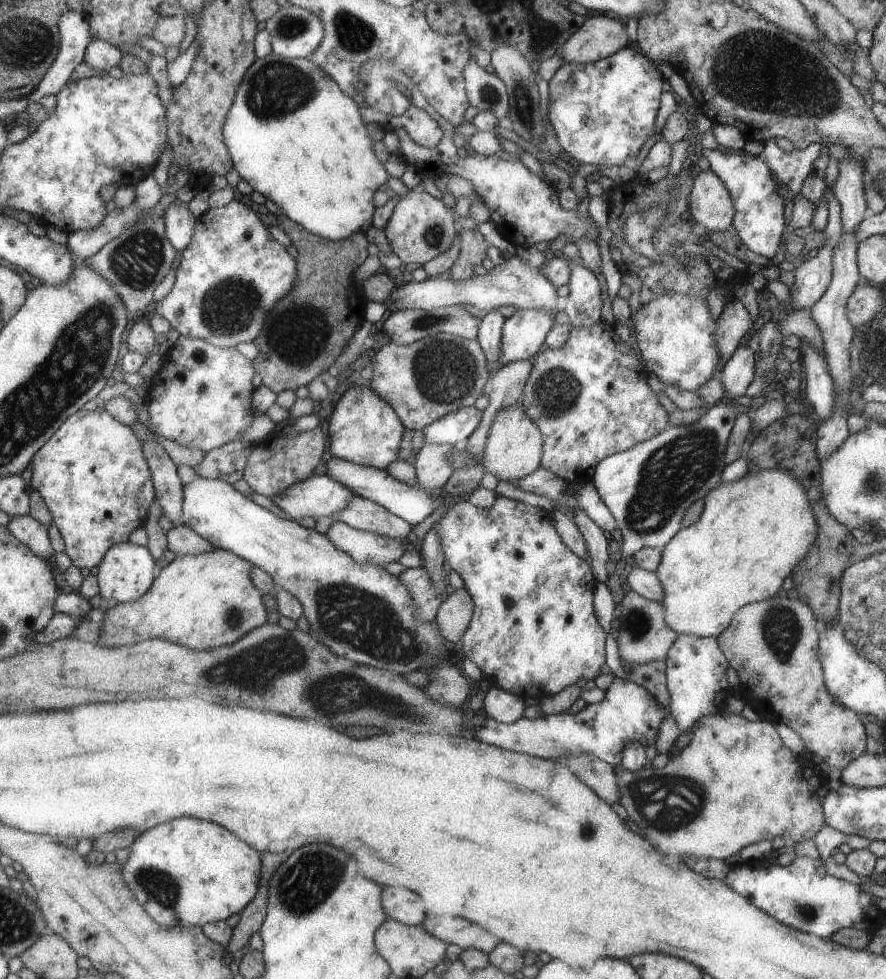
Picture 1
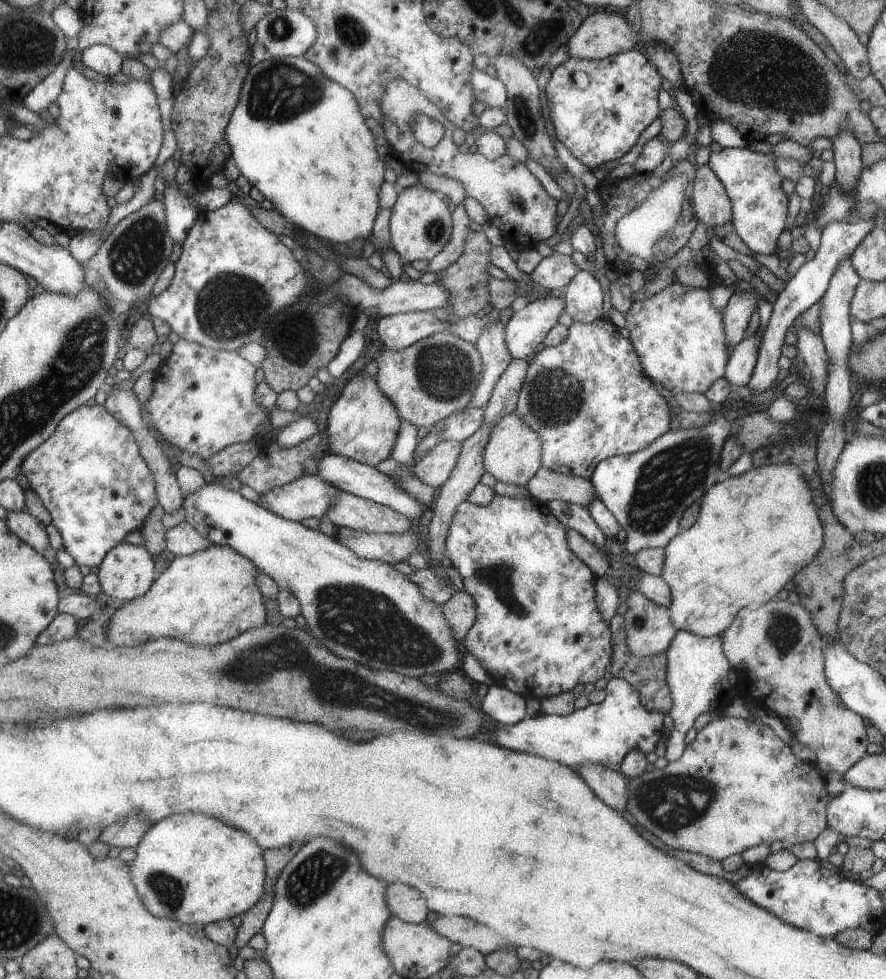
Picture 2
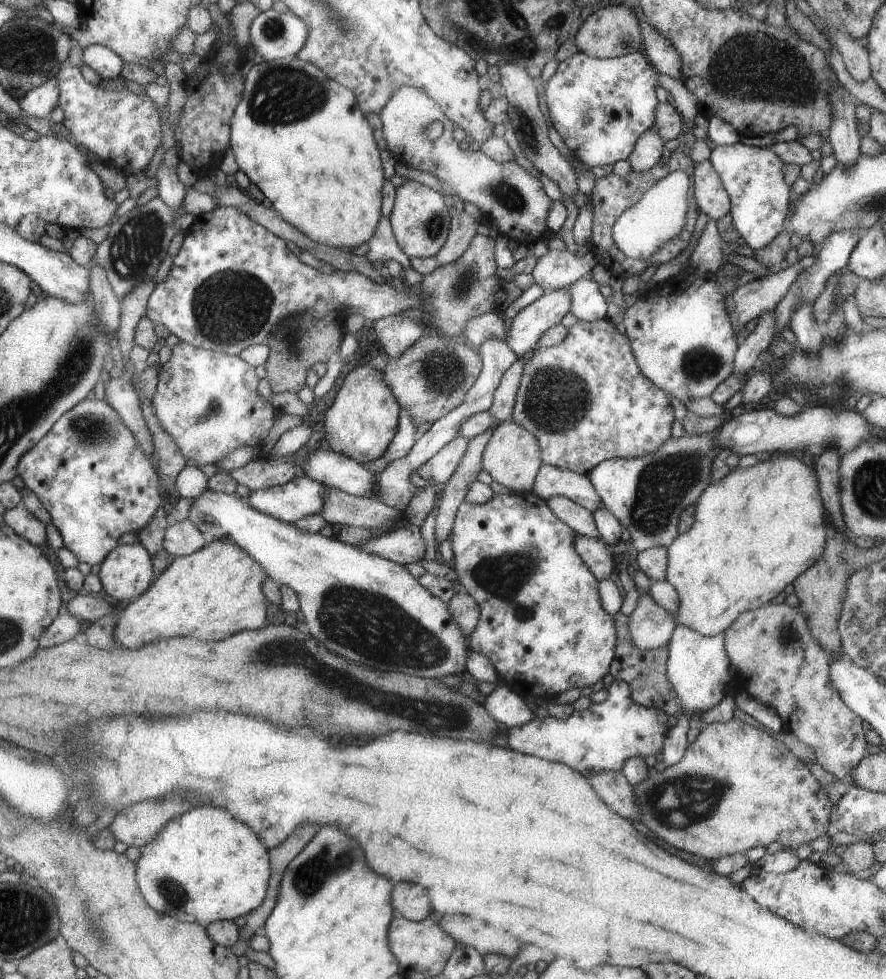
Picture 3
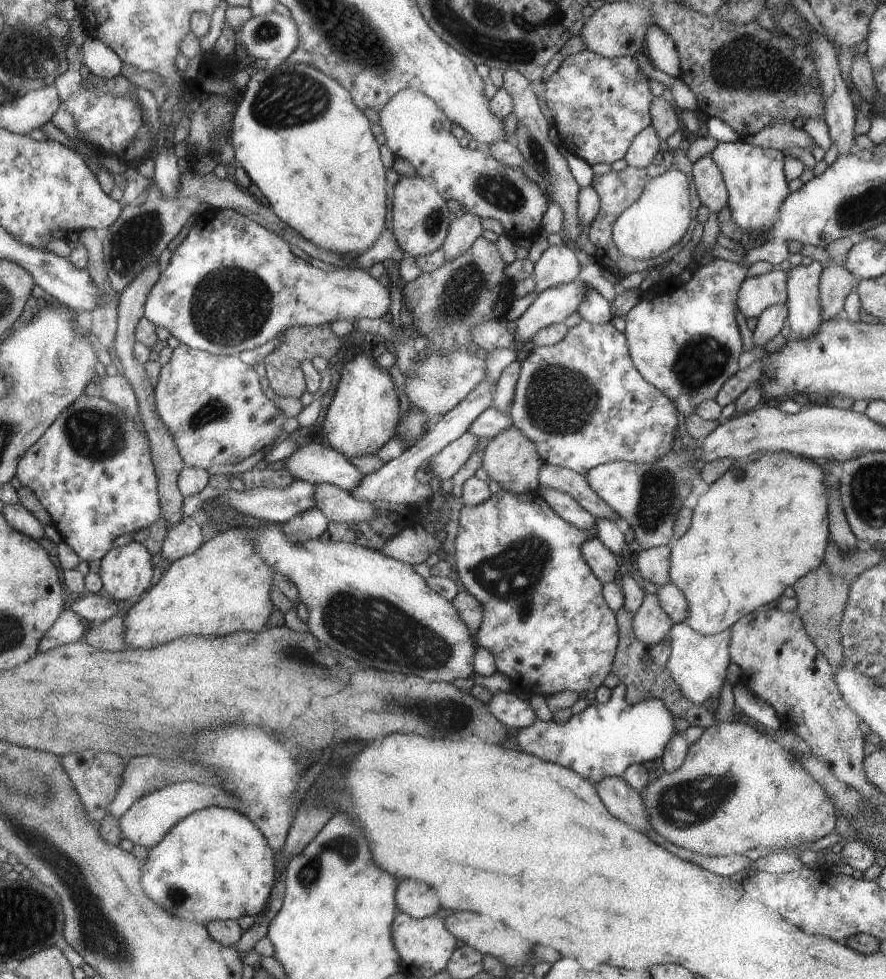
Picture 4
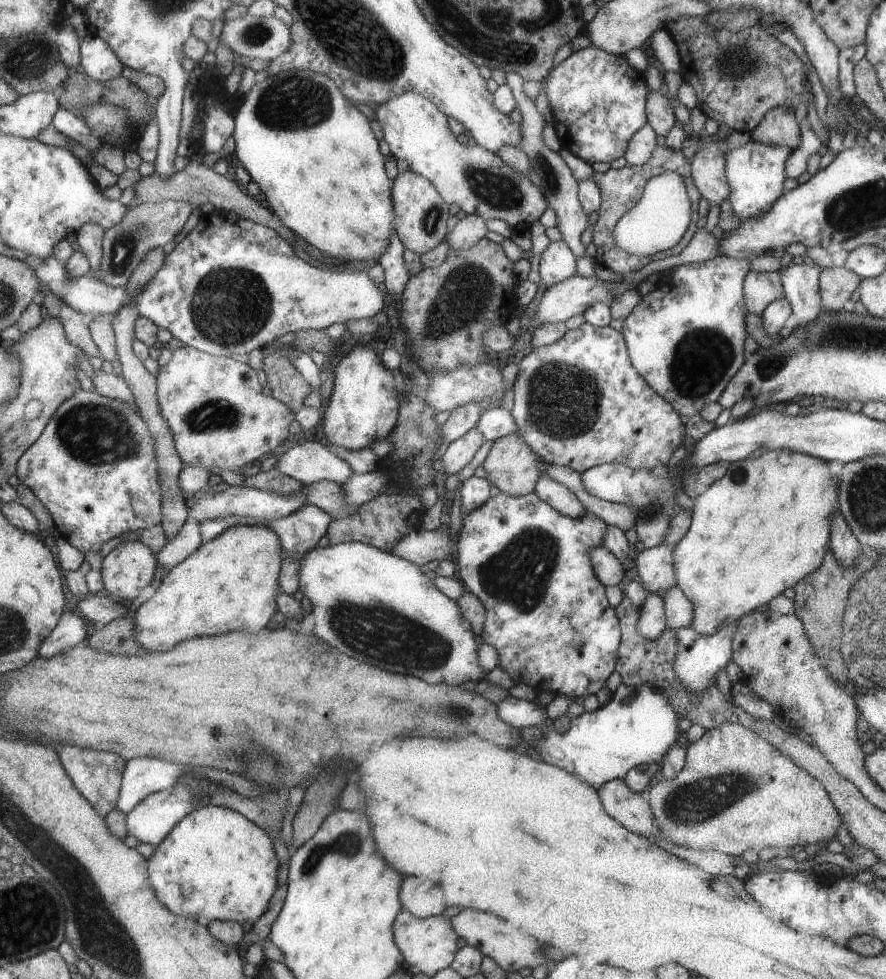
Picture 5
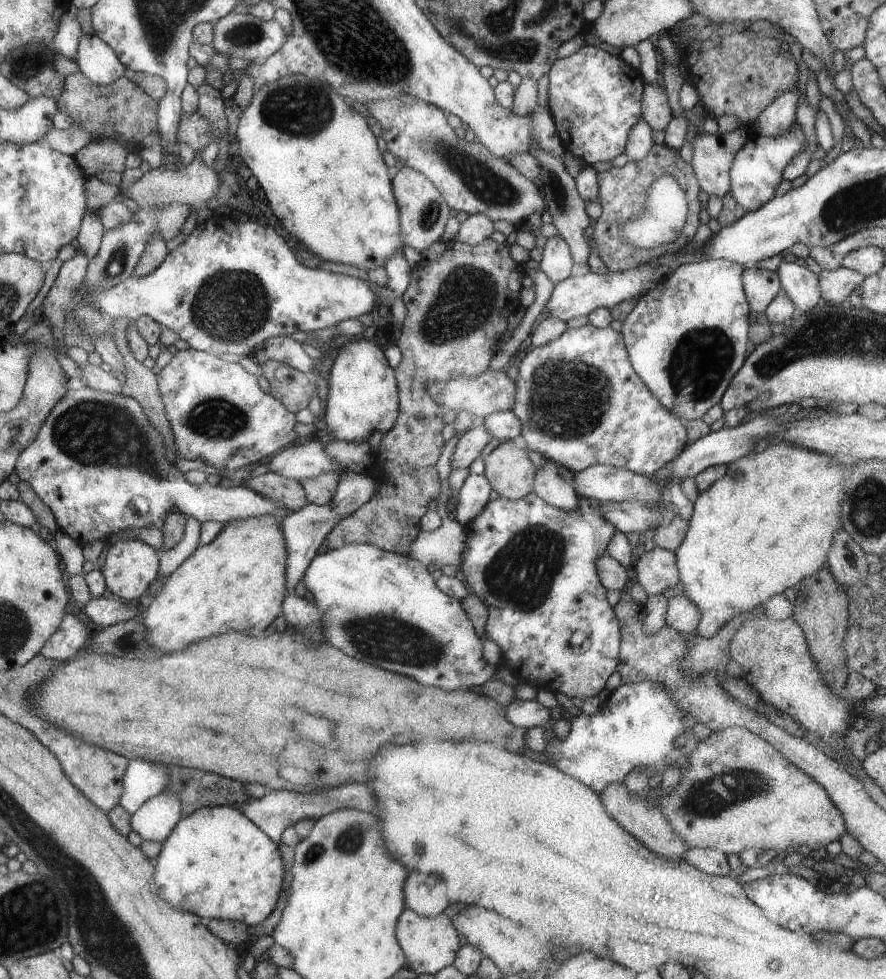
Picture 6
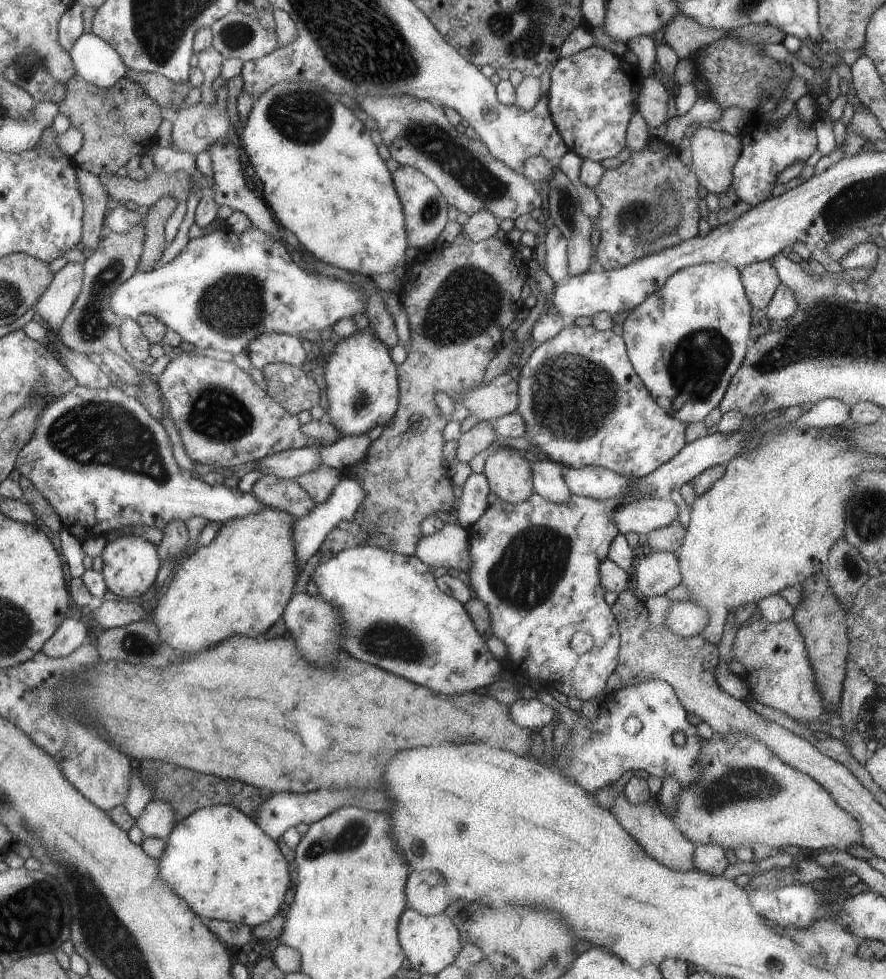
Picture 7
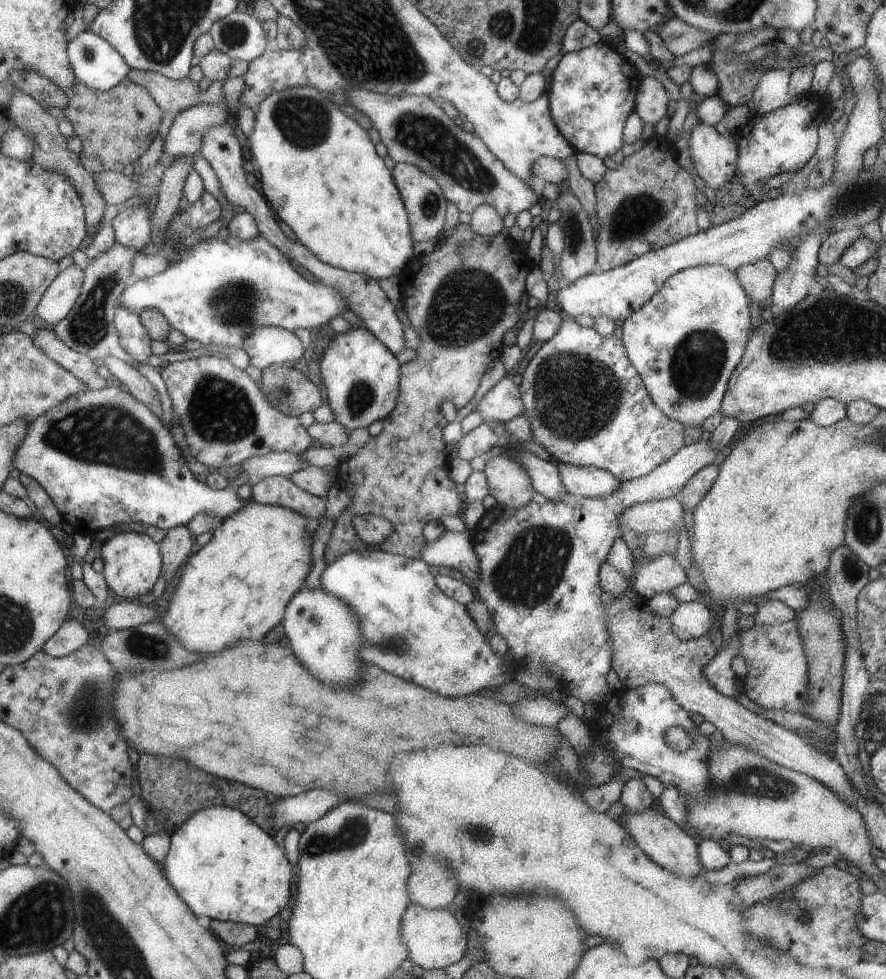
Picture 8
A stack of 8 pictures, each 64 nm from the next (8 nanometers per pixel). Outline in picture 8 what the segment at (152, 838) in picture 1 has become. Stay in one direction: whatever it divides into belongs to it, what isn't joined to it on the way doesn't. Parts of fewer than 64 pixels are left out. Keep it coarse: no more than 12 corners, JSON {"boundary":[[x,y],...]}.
{"boundary":[[201,808],[165,876],[206,920],[260,928],[291,864],[259,825]]}

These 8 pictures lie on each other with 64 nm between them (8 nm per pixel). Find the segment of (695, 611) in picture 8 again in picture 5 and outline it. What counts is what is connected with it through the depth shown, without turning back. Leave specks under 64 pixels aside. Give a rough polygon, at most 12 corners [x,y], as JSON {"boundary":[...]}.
{"boundary":[[677,585],[662,600],[667,627],[691,626],[692,604]]}

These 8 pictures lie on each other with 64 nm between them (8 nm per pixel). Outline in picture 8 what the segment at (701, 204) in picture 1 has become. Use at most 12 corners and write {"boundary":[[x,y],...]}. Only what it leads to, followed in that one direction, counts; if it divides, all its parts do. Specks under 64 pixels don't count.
{"boundary":[[699,122],[687,136],[692,168],[717,191],[732,180],[736,136]]}

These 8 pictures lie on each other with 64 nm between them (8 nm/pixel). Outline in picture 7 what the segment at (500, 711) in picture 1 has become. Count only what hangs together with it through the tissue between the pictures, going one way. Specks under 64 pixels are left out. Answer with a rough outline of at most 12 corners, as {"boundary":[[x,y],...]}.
{"boundary":[[536,698],[515,700],[508,708],[512,723],[541,730],[557,723],[550,706]]}

